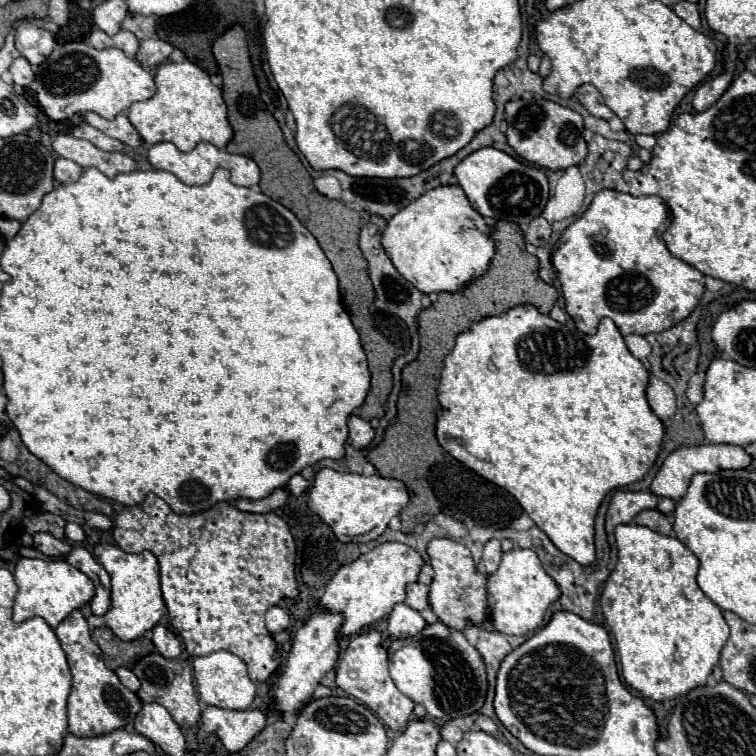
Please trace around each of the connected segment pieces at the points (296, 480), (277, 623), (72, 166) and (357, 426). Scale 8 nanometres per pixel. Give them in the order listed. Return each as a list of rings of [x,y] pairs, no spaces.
[[[294,475],[294,477],[286,483],[286,491],[288,491],[292,497],[298,497],[306,487],[308,487],[308,481],[306,481],[302,475]]]
[[[272,607],[266,613],[266,629],[270,633],[280,633],[284,629],[288,629],[290,625],[290,615],[282,609],[282,607]]]
[[[58,157],[56,165],[54,165],[54,179],[58,183],[68,183],[68,181],[76,181],[82,175],[82,167],[70,159]]]
[[[352,415],[348,419],[349,439],[356,449],[366,449],[370,445],[370,441],[374,439],[374,429],[370,427],[370,423],[362,417]]]

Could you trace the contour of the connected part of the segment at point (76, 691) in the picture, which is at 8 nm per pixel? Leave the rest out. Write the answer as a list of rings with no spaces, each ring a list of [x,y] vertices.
[[[72,611],[56,629],[56,637],[68,657],[72,671],[72,691],[68,697],[68,729],[76,737],[104,735],[114,729],[122,729],[136,719],[140,711],[140,699],[136,693],[126,689],[114,671],[110,671],[100,655],[100,647],[94,643],[84,615]]]

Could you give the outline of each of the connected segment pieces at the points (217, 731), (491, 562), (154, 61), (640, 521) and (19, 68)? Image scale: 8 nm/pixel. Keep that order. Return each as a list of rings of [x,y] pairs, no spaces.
[[[206,707],[198,727],[198,741],[218,735],[230,753],[238,753],[246,743],[264,729],[268,717],[276,715],[272,709],[246,709],[246,711],[226,711],[220,707]]]
[[[490,539],[486,545],[484,545],[484,555],[482,555],[482,561],[484,561],[484,567],[488,573],[494,573],[500,565],[500,559],[502,559],[502,549],[500,549],[500,541],[498,539]]]
[[[144,39],[144,41],[140,41],[136,61],[144,67],[154,67],[154,65],[160,65],[160,63],[168,61],[172,49],[174,47],[166,41],[162,41],[162,39]]]
[[[656,509],[640,511],[640,515],[636,515],[634,521],[636,521],[636,525],[644,525],[644,527],[648,527],[648,529],[652,529],[652,531],[662,533],[662,535],[670,535],[670,533],[672,533],[672,523],[670,523],[670,519],[668,519],[664,513],[656,511]]]
[[[18,57],[18,59],[10,65],[10,73],[12,73],[16,85],[28,87],[28,85],[34,81],[34,71],[32,71],[30,63],[28,63],[24,57]]]

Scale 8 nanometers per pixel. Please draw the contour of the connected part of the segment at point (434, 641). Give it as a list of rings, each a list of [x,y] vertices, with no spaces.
[[[442,623],[424,627],[412,639],[392,641],[388,647],[388,669],[396,687],[414,703],[420,703],[434,719],[466,717],[484,705],[488,681],[480,653],[460,631],[452,631]]]

